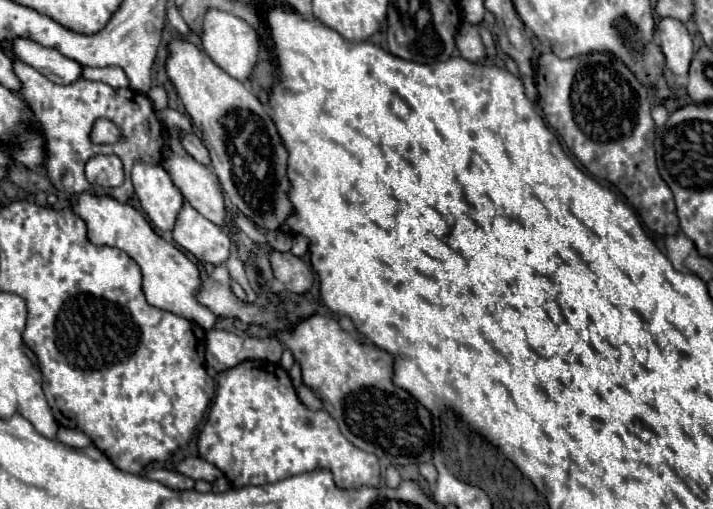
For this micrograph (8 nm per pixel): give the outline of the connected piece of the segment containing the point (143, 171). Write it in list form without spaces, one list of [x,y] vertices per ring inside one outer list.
[[[137,160],[131,170],[131,180],[149,220],[159,230],[173,230],[177,212],[183,206],[183,196],[165,168]]]

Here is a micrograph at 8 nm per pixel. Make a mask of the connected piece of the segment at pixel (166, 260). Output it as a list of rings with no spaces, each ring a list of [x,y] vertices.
[[[83,192],[81,196],[73,196],[73,210],[85,220],[89,230],[89,240],[97,246],[115,246],[127,252],[143,272],[143,292],[151,306],[177,314],[203,330],[211,330],[217,322],[217,316],[203,304],[197,302],[195,294],[201,290],[201,274],[199,266],[193,264],[179,248],[171,242],[165,242],[149,222],[129,204],[121,204],[111,196],[93,196]]]

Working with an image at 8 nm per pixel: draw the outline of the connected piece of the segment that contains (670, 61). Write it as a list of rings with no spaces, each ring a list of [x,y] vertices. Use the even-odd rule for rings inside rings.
[[[663,18],[657,24],[657,32],[659,32],[663,54],[667,58],[667,68],[675,76],[687,76],[689,64],[691,64],[691,58],[695,52],[693,38],[687,32],[687,28],[679,20]]]

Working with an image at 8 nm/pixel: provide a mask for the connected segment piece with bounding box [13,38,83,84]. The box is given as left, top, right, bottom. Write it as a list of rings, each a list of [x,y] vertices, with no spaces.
[[[25,38],[13,40],[13,52],[21,62],[37,68],[55,84],[73,84],[75,80],[81,78],[83,66],[79,62],[59,54],[53,48],[45,48],[33,40]]]

